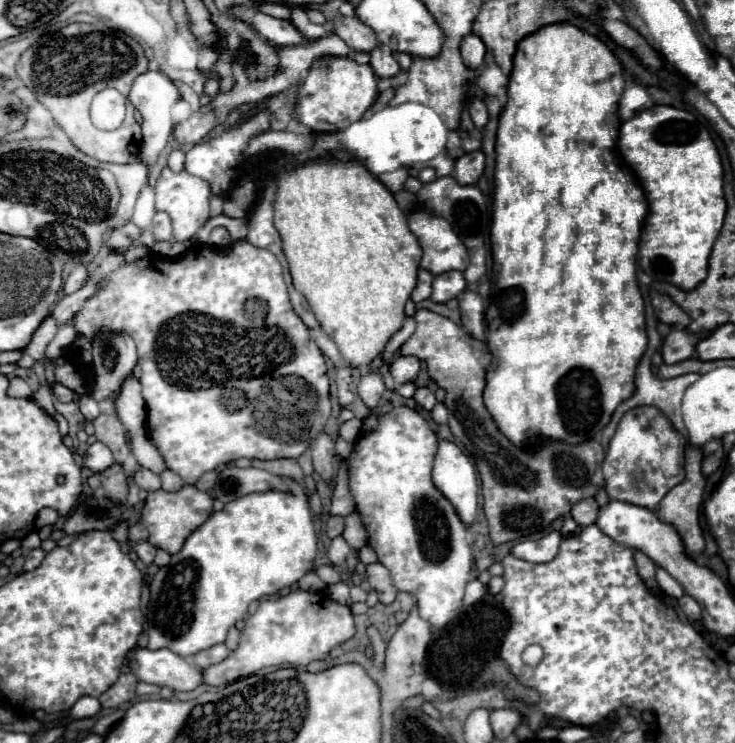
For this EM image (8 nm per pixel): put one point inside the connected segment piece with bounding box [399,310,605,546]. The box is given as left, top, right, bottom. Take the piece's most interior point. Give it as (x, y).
(524, 492)

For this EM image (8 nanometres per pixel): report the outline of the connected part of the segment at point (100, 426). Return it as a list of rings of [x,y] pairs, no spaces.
[[[101,414],[95,422],[95,438],[107,448],[121,448],[121,464],[129,458],[131,450],[127,446],[127,430],[115,414]]]

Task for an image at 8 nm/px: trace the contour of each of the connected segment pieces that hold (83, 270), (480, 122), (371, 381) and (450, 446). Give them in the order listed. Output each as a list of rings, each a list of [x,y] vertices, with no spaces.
[[[77,264],[75,270],[69,274],[69,278],[67,278],[65,284],[63,284],[63,294],[73,294],[73,292],[77,292],[77,290],[83,286],[85,278],[87,278],[87,264]]]
[[[471,98],[471,102],[469,102],[469,114],[471,114],[471,118],[473,118],[473,124],[475,124],[479,130],[483,130],[485,124],[487,124],[487,120],[489,120],[485,102],[479,100],[479,98]]]
[[[367,366],[367,368],[361,372],[359,388],[357,388],[357,390],[359,390],[359,396],[363,398],[363,402],[365,402],[367,406],[375,408],[377,402],[379,402],[379,398],[381,398],[381,394],[383,394],[387,388],[385,388],[385,384],[383,384],[379,372],[375,372],[375,370],[371,370],[371,368]]]
[[[439,440],[439,450],[433,466],[435,486],[453,502],[465,524],[471,524],[479,506],[477,470],[461,448],[449,440]]]

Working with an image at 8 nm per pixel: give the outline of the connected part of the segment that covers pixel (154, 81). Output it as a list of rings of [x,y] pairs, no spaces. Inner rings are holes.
[[[147,70],[143,74],[139,74],[133,82],[133,88],[131,88],[131,94],[129,94],[129,100],[131,104],[141,112],[143,116],[143,144],[141,144],[141,158],[149,162],[149,166],[155,164],[159,152],[167,146],[169,142],[169,136],[173,132],[173,120],[171,120],[171,112],[173,112],[173,106],[177,104],[179,100],[179,90],[175,88],[175,84],[165,76],[161,74],[159,70]]]

